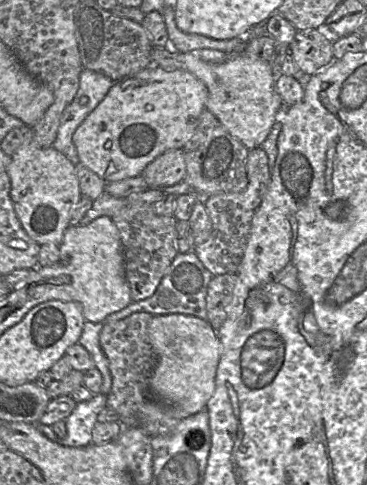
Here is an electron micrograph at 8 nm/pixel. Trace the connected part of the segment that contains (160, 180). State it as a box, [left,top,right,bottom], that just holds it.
[141,149,186,188]

